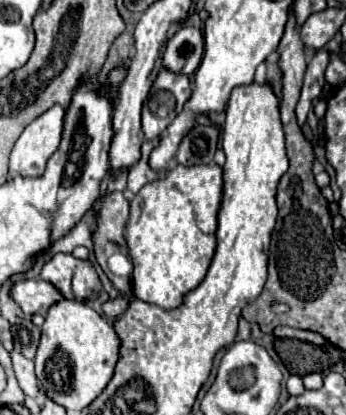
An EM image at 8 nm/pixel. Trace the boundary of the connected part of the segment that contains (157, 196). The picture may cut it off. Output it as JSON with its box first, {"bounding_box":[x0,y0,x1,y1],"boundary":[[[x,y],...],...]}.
{"bounding_box":[127,166,223,308],"boundary":[[[181,166],[169,170],[165,178],[157,178],[143,186],[131,202],[131,216],[127,222],[127,246],[133,260],[133,294],[149,304],[161,308],[175,308],[181,304],[183,294],[193,290],[207,274],[217,248],[217,210],[221,208],[223,168],[209,166]]]}

